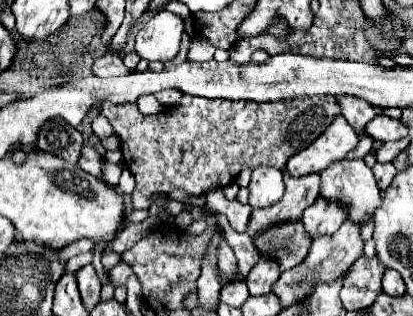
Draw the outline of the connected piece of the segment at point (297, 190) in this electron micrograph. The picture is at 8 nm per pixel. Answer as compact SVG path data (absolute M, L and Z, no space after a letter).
M284 173L286 193L284 197L266 207L266 209L254 209L248 223L248 235L260 235L274 223L282 223L286 219L300 219L302 211L310 207L318 193L320 193L320 175L304 175L304 177L290 177Z

